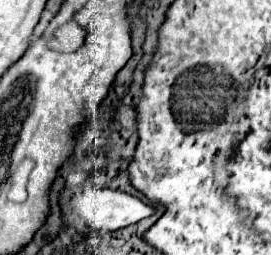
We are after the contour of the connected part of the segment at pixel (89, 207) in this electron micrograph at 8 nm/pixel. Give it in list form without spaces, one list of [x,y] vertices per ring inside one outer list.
[[[103,188],[103,190],[81,190],[71,200],[73,210],[87,220],[87,224],[101,232],[115,232],[137,224],[139,220],[155,214],[151,204],[141,202],[139,198]]]

